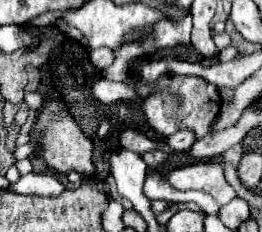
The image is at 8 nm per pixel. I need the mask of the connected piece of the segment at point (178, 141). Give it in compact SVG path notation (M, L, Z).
M187 129L187 131L177 131L175 135L171 135L169 139L167 139L167 143L169 143L169 147L173 147L175 151L187 151L189 149L189 135L195 135L191 129Z

